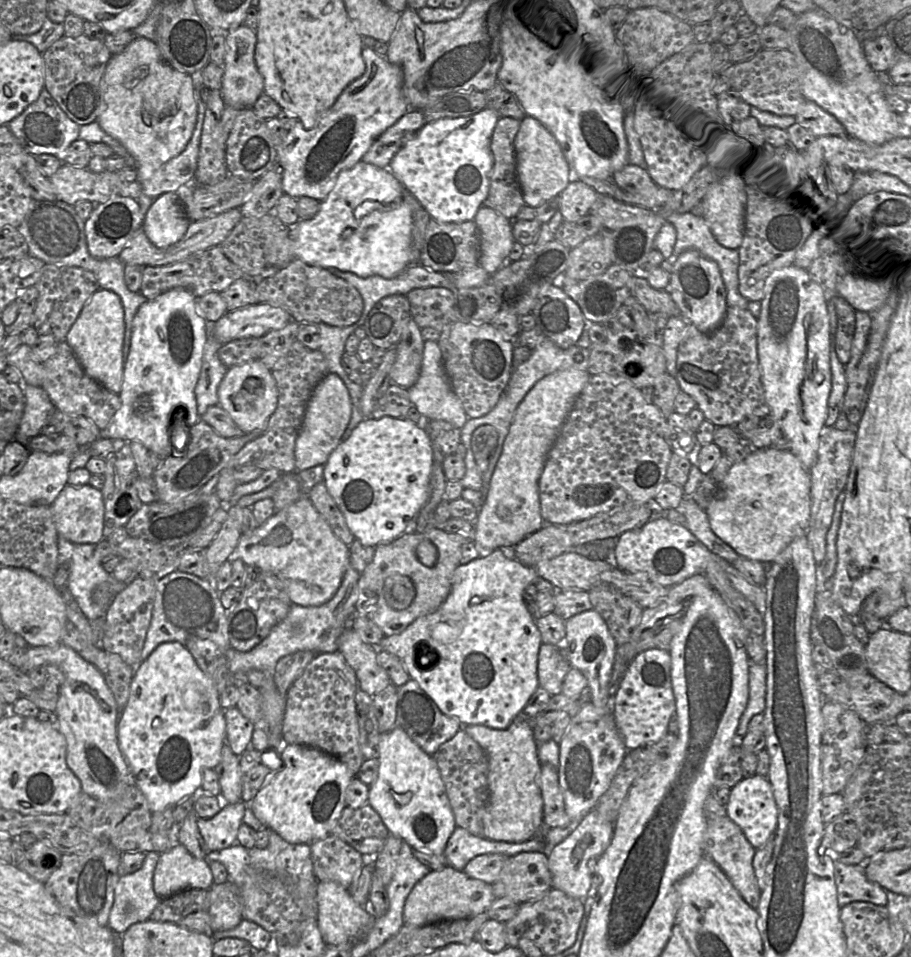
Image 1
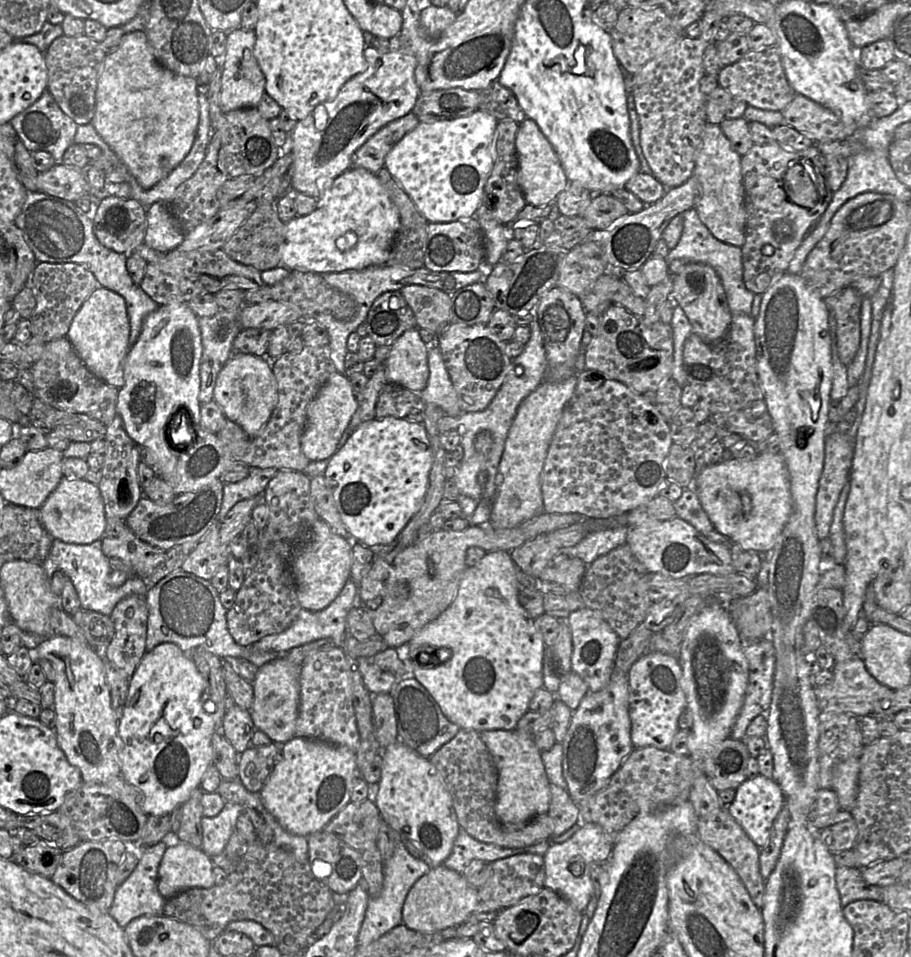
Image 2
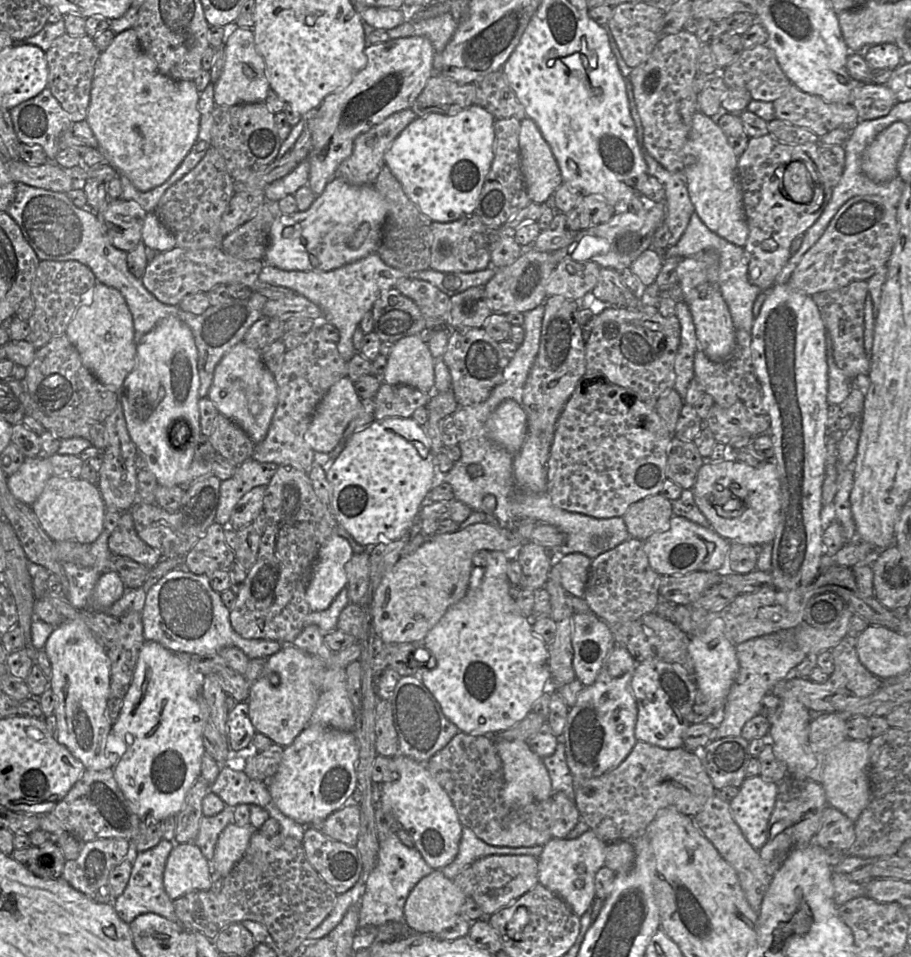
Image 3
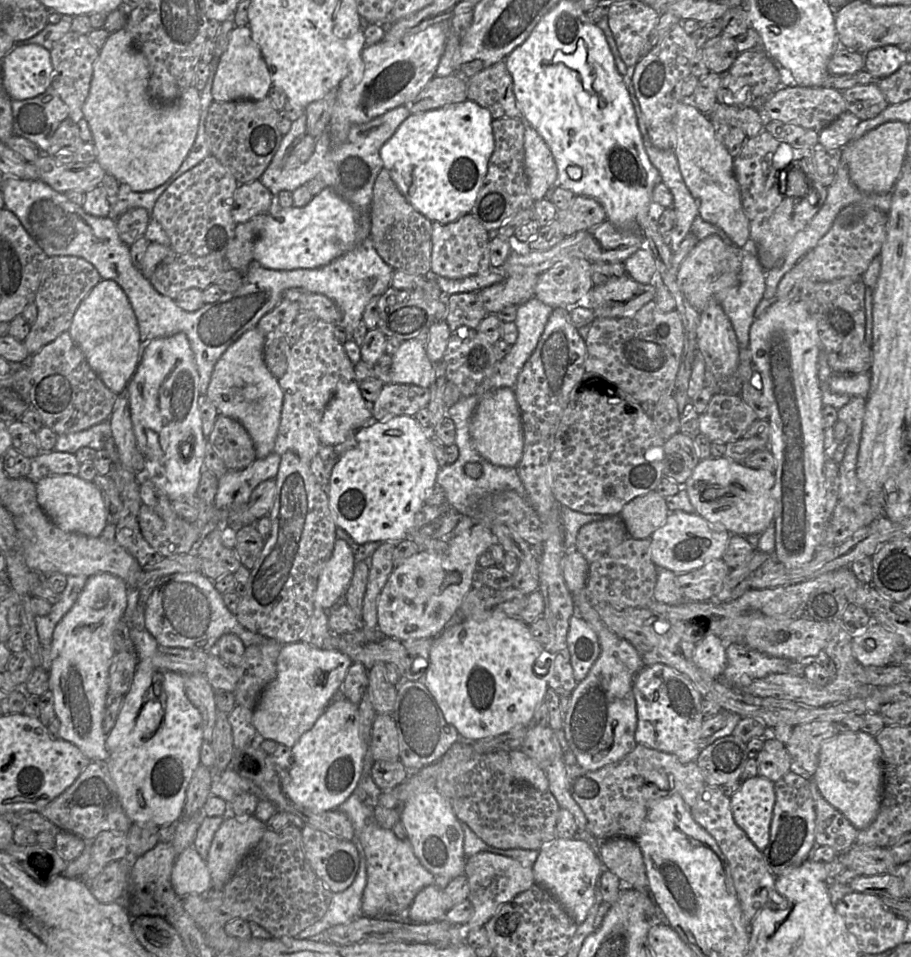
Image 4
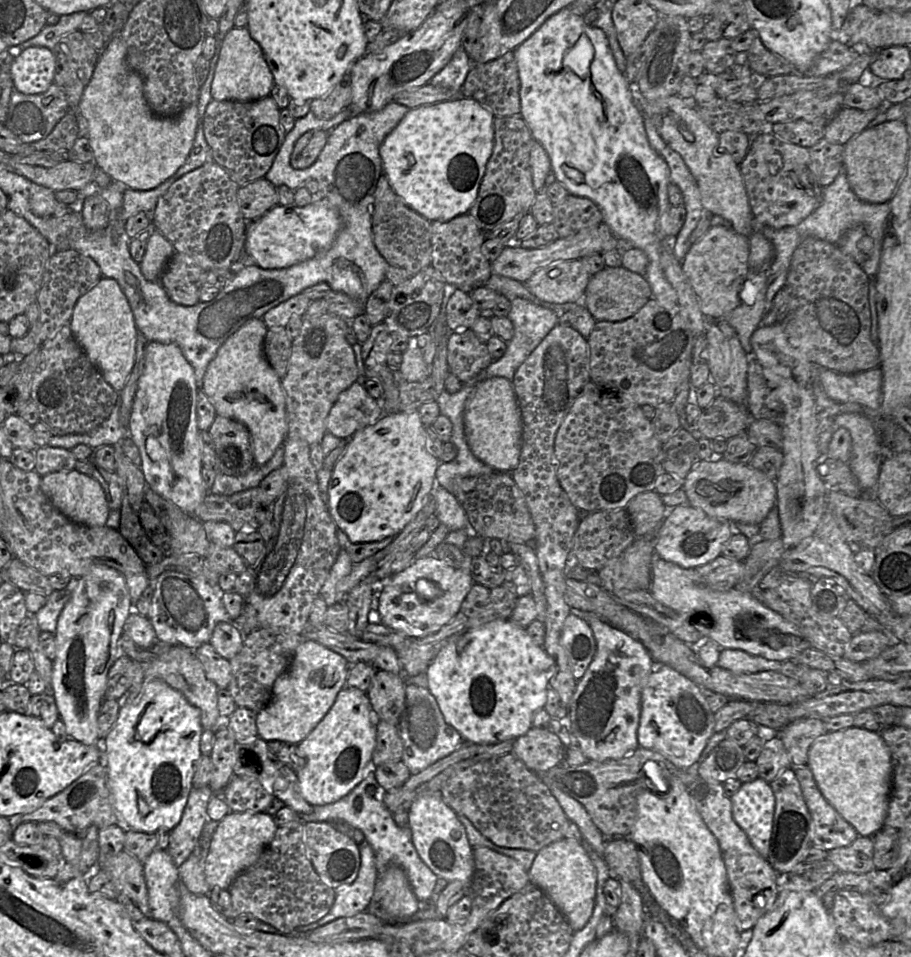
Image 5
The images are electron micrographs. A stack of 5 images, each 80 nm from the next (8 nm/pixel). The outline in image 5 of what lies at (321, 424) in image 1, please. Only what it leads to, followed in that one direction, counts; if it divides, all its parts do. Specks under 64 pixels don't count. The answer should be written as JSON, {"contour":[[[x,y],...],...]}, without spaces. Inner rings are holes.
{"contour":[[[358,378],[348,389],[341,392],[331,408],[326,421],[327,431],[341,439],[350,439],[357,431],[375,424],[384,411],[381,402],[371,397],[364,387],[365,379]]]}

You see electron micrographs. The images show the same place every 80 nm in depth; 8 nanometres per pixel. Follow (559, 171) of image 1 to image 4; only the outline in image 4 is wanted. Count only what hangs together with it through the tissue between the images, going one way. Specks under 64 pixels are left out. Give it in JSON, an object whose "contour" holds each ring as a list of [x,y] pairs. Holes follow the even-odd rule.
{"contour":[[[530,125],[526,126],[524,133],[524,165],[530,195],[535,201],[545,198],[548,190],[557,183],[557,166],[550,148]]]}

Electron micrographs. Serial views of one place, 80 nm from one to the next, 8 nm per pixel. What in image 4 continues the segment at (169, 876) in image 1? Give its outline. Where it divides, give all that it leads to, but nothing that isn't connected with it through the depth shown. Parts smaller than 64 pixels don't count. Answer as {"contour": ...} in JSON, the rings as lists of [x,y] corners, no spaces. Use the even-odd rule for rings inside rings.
{"contour":[[[190,846],[177,855],[171,880],[177,895],[185,897],[189,894],[205,895],[212,877],[206,860],[194,846]]]}

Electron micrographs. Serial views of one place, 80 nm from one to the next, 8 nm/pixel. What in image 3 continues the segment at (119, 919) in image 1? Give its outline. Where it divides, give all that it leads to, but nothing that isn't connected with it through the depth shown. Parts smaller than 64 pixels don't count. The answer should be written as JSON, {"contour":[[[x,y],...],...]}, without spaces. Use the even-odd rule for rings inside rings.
{"contour":[[[162,839],[151,849],[133,852],[133,867],[128,884],[113,903],[117,914],[124,922],[130,924],[137,916],[145,913],[155,913],[171,921],[179,922],[175,914],[174,900],[169,897],[164,887],[164,871],[167,859],[175,845],[170,840]]]}

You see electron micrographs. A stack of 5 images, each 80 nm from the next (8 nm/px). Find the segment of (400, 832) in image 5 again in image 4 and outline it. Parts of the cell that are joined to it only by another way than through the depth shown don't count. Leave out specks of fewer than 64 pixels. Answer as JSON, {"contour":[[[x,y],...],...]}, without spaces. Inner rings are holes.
{"contour":[[[358,784],[354,792],[334,810],[340,810],[349,817],[355,830],[355,836],[358,836],[364,850],[367,868],[367,884],[362,897],[361,915],[371,918],[399,917],[406,915],[416,894],[424,887],[433,884],[435,875],[430,872],[415,855],[408,838],[399,839],[392,829],[385,829],[378,825],[374,817],[375,807],[366,806],[360,800],[358,796],[360,791],[362,791],[362,787]]]}

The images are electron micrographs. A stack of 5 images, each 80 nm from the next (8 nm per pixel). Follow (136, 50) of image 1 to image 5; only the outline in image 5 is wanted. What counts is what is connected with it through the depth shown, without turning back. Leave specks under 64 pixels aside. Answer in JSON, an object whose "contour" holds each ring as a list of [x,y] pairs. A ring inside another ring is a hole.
{"contour":[[[119,34],[110,38],[100,52],[93,75],[87,84],[79,104],[81,114],[88,123],[88,139],[94,151],[94,163],[113,180],[124,183],[133,190],[151,190],[162,184],[185,163],[196,135],[198,105],[191,104],[177,116],[154,114],[148,106],[142,90],[142,78],[127,63],[127,49]]]}

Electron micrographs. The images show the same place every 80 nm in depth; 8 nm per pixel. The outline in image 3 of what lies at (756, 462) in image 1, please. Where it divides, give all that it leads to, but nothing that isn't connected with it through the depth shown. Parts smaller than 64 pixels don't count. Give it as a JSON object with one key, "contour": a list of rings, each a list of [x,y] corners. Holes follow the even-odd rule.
{"contour":[[[729,459],[721,462],[705,460],[697,472],[692,492],[696,505],[708,520],[710,527],[731,543],[762,546],[773,542],[781,508],[780,481],[773,459],[768,459],[758,466]]]}

